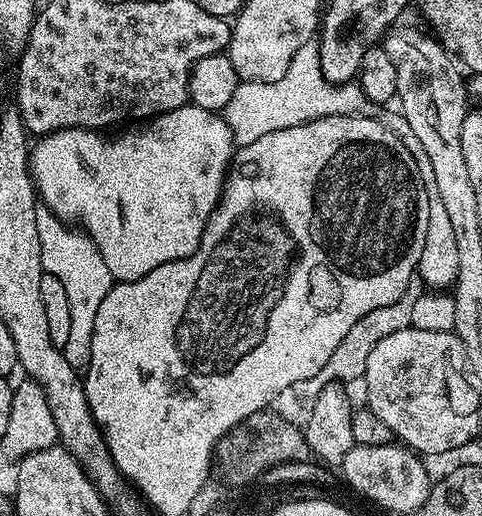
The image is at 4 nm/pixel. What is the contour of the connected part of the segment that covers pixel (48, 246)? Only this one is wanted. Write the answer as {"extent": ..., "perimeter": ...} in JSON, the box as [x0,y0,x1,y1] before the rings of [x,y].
{"extent":[36,206,116,370],"perimeter":[[[45,206],[36,207],[36,234],[40,234],[42,271],[51,272],[56,278],[60,278],[64,290],[68,290],[68,307],[70,317],[74,320],[71,323],[71,333],[68,334],[68,342],[64,342],[64,346],[61,348],[62,353],[72,367],[84,370],[92,358],[92,334],[96,326],[96,314],[100,310],[100,302],[104,302],[104,298],[116,283],[114,275],[108,270],[108,266],[102,255],[98,253],[98,247],[93,240],[81,231],[67,226]]]}

